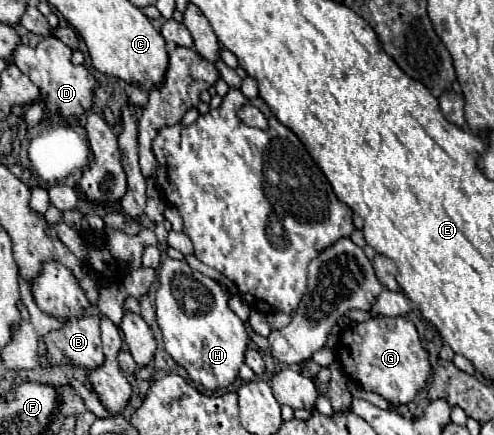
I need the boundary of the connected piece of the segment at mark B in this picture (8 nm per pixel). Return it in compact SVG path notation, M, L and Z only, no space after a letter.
M50 260L42 264L40 274L30 280L30 292L34 296L36 306L54 318L62 318L64 326L60 330L52 330L44 336L46 344L46 364L44 368L58 368L58 366L80 366L86 370L98 368L104 362L104 352L102 352L102 340L100 340L100 316L88 314L86 310L90 308L88 296L84 296L84 290L80 288L80 282L64 264Z

